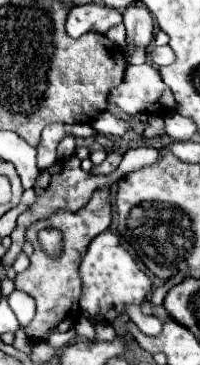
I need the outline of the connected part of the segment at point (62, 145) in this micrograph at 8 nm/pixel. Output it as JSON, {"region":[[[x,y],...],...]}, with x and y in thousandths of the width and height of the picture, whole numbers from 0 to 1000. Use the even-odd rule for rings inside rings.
{"region":[[[330,370],[300,392],[290,392],[290,436],[330,436],[370,419],[380,392],[370,392],[370,370]]]}

